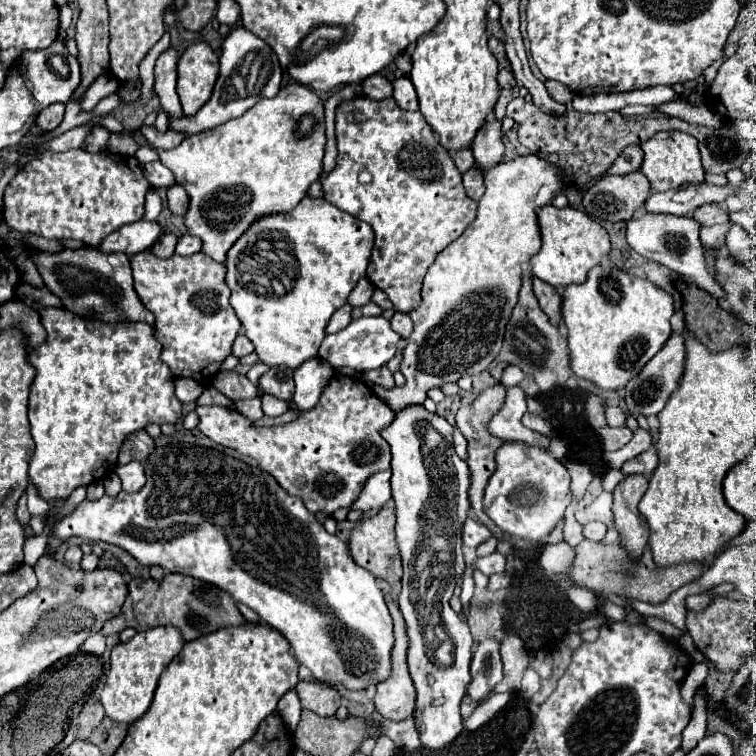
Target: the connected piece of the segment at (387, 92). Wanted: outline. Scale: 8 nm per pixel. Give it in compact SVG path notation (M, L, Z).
M374 74L362 82L362 94L372 100L382 100L392 96L392 84L382 74Z

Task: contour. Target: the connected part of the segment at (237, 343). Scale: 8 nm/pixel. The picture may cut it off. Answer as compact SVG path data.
M238 336L238 340L234 340L234 348L232 348L232 354L242 358L246 354L254 352L254 344L250 344L250 340L246 340L246 336Z

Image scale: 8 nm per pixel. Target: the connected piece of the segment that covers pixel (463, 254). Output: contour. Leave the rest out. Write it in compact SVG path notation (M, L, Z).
M528 154L518 156L510 162L502 162L492 172L484 176L486 192L478 202L476 220L464 230L464 234L446 246L428 268L422 288L422 304L410 312L414 322L414 332L408 338L408 346L404 350L404 360L400 372L406 376L406 386L382 390L380 386L374 392L394 410L400 412L408 406L424 404L426 392L430 388L442 386L446 382L458 382L462 376L476 376L488 368L488 364L498 356L504 340L506 322L510 320L512 308L518 302L518 292L522 286L522 264L530 262L534 254L540 252L540 226L538 212L548 206L552 198L564 188L562 172L554 164Z

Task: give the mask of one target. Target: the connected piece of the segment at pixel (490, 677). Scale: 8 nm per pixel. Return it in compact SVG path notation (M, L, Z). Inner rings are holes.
M484 640L472 656L472 682L468 686L468 696L474 702L486 702L494 686L502 680L502 660L498 654L498 642Z

